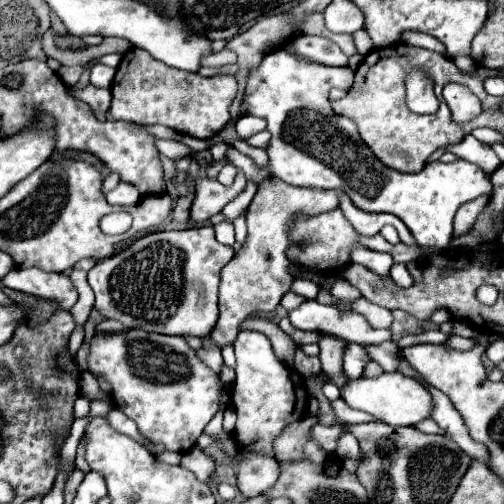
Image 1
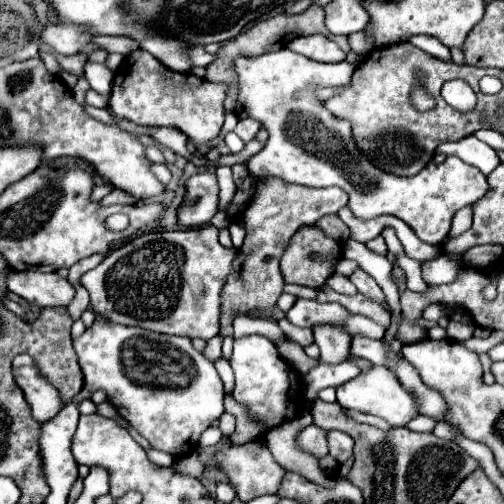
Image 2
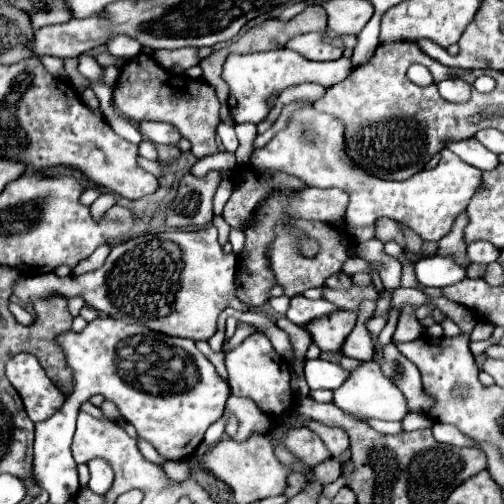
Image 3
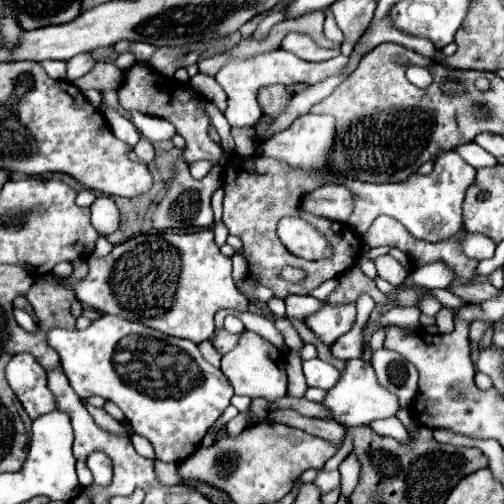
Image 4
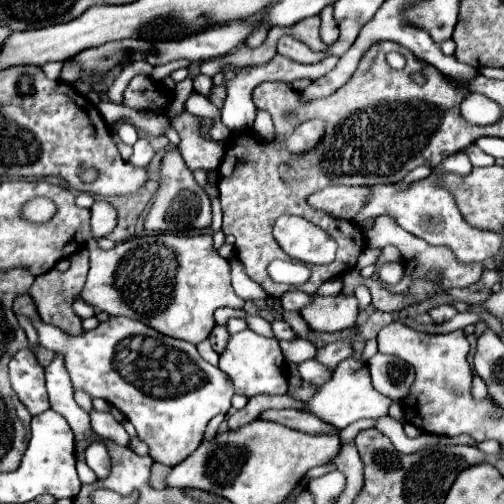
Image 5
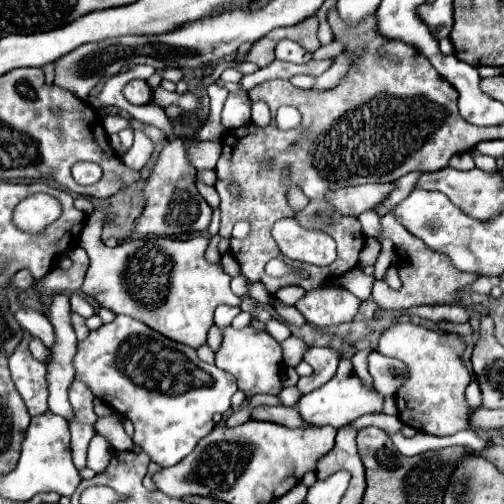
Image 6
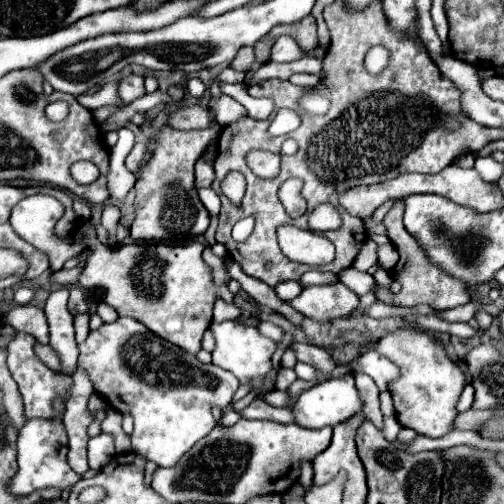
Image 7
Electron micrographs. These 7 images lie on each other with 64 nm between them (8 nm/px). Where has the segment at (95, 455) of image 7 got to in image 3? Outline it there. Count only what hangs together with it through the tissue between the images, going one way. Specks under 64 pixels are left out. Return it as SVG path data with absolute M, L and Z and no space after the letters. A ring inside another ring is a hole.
M90 460L88 468L90 468L88 488L96 494L106 494L108 488L112 486L112 480L114 480L112 468L108 468L108 464L104 460Z

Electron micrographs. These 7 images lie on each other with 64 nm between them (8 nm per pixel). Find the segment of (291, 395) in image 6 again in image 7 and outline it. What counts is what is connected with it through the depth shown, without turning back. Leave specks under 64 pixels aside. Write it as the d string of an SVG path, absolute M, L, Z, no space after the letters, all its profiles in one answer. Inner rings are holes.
M272 390L272 392L264 394L264 400L270 406L286 406L288 400L290 400L290 394L288 392L280 392L280 390Z

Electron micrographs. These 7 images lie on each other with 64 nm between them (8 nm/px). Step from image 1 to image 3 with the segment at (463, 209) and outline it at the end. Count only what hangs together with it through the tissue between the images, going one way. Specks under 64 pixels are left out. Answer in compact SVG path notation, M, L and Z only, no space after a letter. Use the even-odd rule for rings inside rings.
M460 212L456 218L456 226L452 226L452 232L448 232L440 242L424 242L424 252L426 256L452 256L460 266L468 268L468 258L466 258L466 246L464 246L464 228L468 224L468 214Z

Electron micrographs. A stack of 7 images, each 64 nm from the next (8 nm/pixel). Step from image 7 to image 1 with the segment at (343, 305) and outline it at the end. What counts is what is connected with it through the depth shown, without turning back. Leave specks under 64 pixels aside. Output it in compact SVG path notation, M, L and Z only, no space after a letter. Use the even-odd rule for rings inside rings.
M322 334L320 338L320 360L322 360L322 372L332 378L332 382L342 388L348 382L348 376L344 376L342 370L342 352L344 352L346 340L340 340L332 334Z

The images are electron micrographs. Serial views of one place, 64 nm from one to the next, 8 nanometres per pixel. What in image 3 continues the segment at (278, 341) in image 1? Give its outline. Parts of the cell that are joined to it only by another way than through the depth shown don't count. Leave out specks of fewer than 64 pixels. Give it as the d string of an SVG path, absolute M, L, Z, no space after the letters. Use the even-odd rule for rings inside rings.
M238 322L238 326L236 326L236 334L230 338L230 342L228 342L228 344L224 344L224 352L228 352L228 350L236 348L244 338L248 338L248 336L250 336L250 334L254 334L254 332L256 332L256 326L254 326L254 324Z

